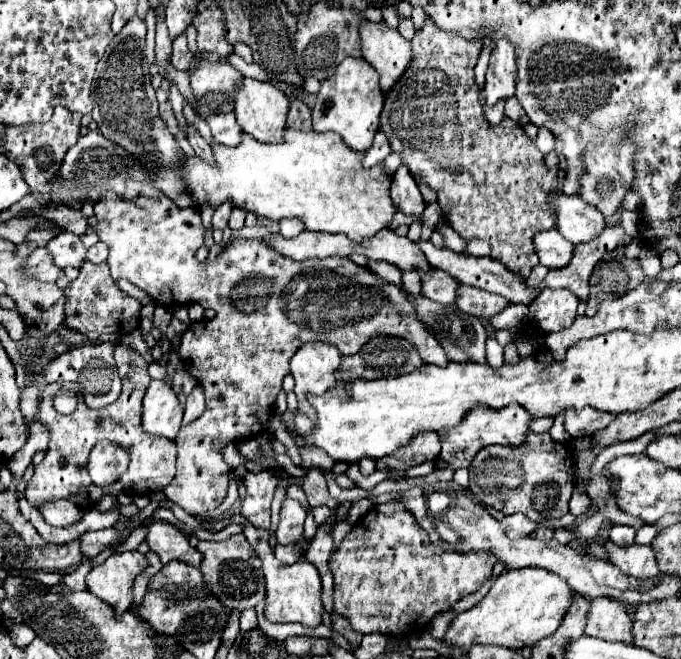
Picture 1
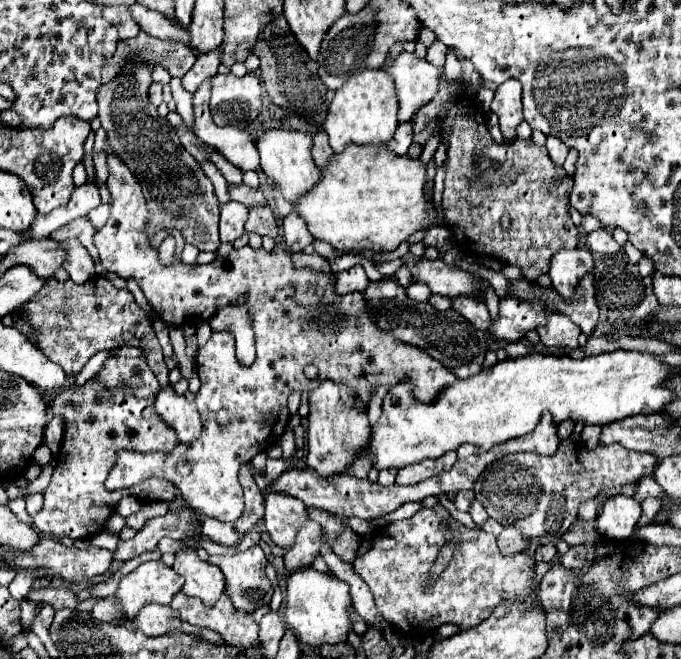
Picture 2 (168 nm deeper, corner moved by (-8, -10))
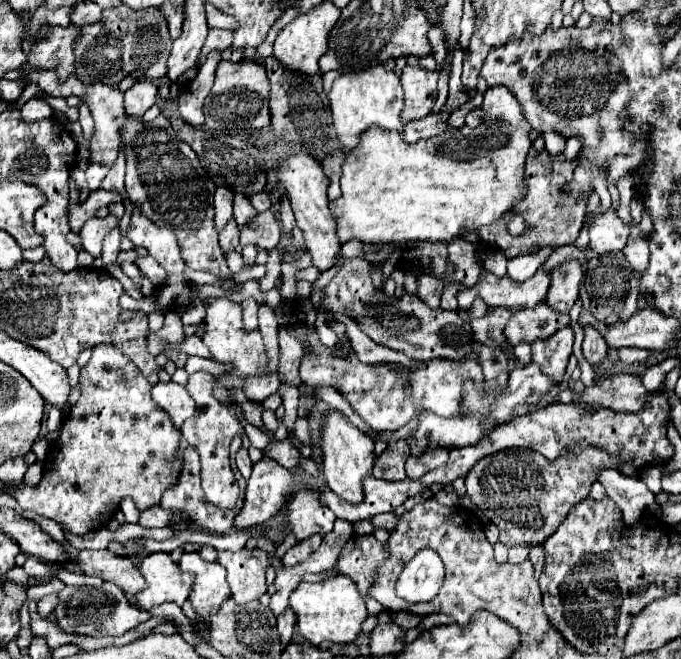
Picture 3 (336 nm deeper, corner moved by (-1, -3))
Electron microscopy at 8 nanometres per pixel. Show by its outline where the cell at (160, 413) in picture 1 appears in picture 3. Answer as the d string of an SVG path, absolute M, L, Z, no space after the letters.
M157 383L151 391L153 401L169 413L171 421L175 423L175 427L181 427L181 423L189 417L193 417L195 413L195 401L189 397L187 389L177 385L177 383Z

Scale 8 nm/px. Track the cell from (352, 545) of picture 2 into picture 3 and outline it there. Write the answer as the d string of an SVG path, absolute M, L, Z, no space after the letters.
M353 535L337 557L337 569L349 575L361 593L365 593L373 581L375 569L385 561L387 551L373 535Z

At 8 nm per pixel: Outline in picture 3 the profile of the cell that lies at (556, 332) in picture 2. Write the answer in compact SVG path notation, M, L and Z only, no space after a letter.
M567 325L547 339L533 341L533 361L539 363L543 373L549 373L557 383L563 379L569 355L573 349L573 329Z

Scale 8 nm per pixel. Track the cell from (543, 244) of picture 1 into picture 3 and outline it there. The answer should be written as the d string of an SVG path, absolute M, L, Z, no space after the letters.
M571 259L571 261L563 261L555 265L551 269L551 285L547 293L547 303L561 313L569 313L569 309L579 297L581 279L583 279L581 261Z

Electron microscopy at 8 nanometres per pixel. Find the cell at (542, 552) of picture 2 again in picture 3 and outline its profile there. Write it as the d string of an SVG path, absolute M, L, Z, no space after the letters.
M539 545L539 547L533 547L531 553L529 553L529 559L531 559L533 567L535 567L535 575L539 577L539 575L541 575L541 569L543 569L543 561L545 561L543 547L541 547L541 545Z

